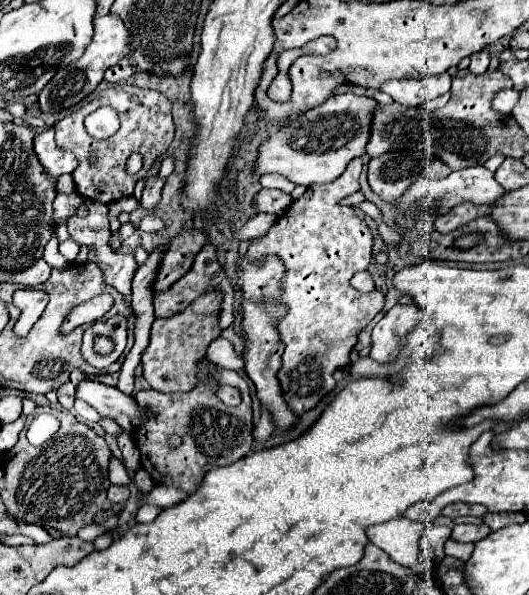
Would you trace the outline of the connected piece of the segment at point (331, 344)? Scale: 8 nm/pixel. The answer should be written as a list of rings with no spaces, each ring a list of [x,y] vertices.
[[[353,158],[347,170],[337,180],[329,184],[309,186],[307,192],[299,200],[295,200],[289,206],[289,210],[277,220],[277,224],[247,252],[249,258],[261,258],[261,256],[267,256],[267,252],[275,252],[287,266],[283,302],[289,306],[289,310],[279,324],[279,334],[285,344],[283,366],[279,370],[279,384],[281,384],[287,406],[297,414],[303,414],[305,410],[311,410],[313,406],[317,406],[317,402],[335,388],[333,372],[349,364],[349,352],[357,344],[359,332],[375,318],[377,312],[383,310],[383,304],[385,304],[383,292],[373,290],[363,294],[349,286],[351,274],[367,268],[373,258],[371,228],[365,224],[365,220],[361,220],[355,214],[353,206],[341,204],[343,198],[359,190],[359,174],[361,174],[361,158]]]

